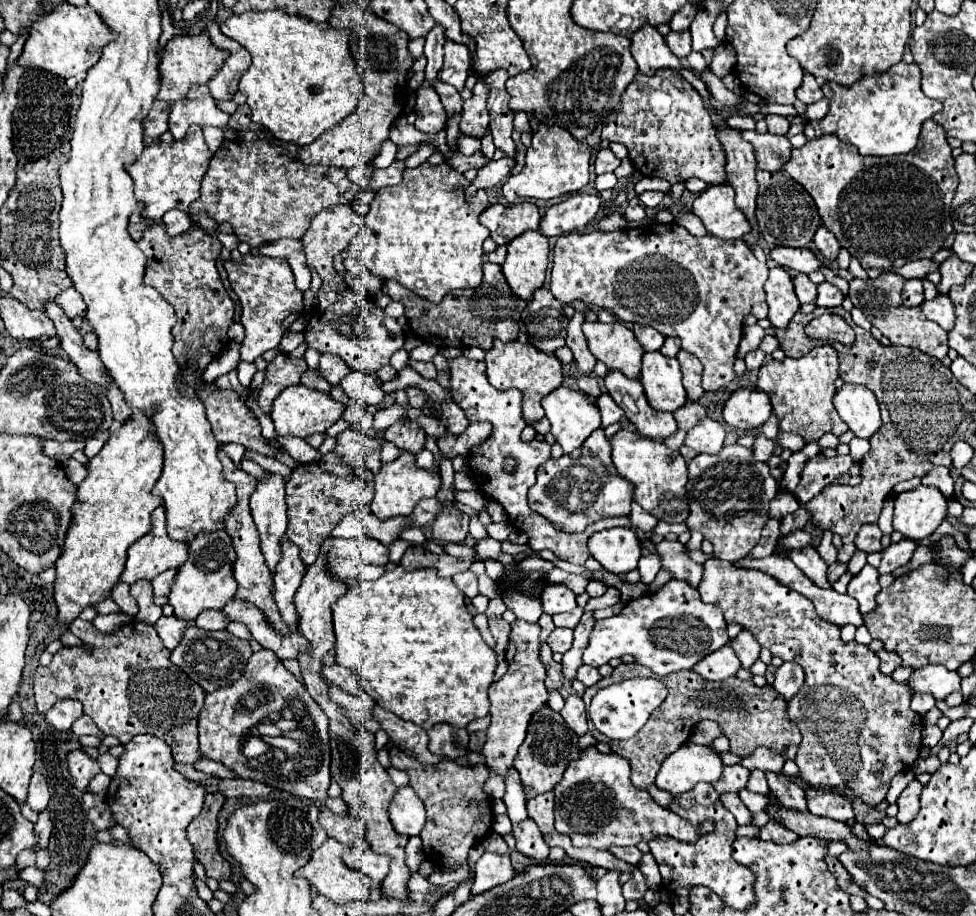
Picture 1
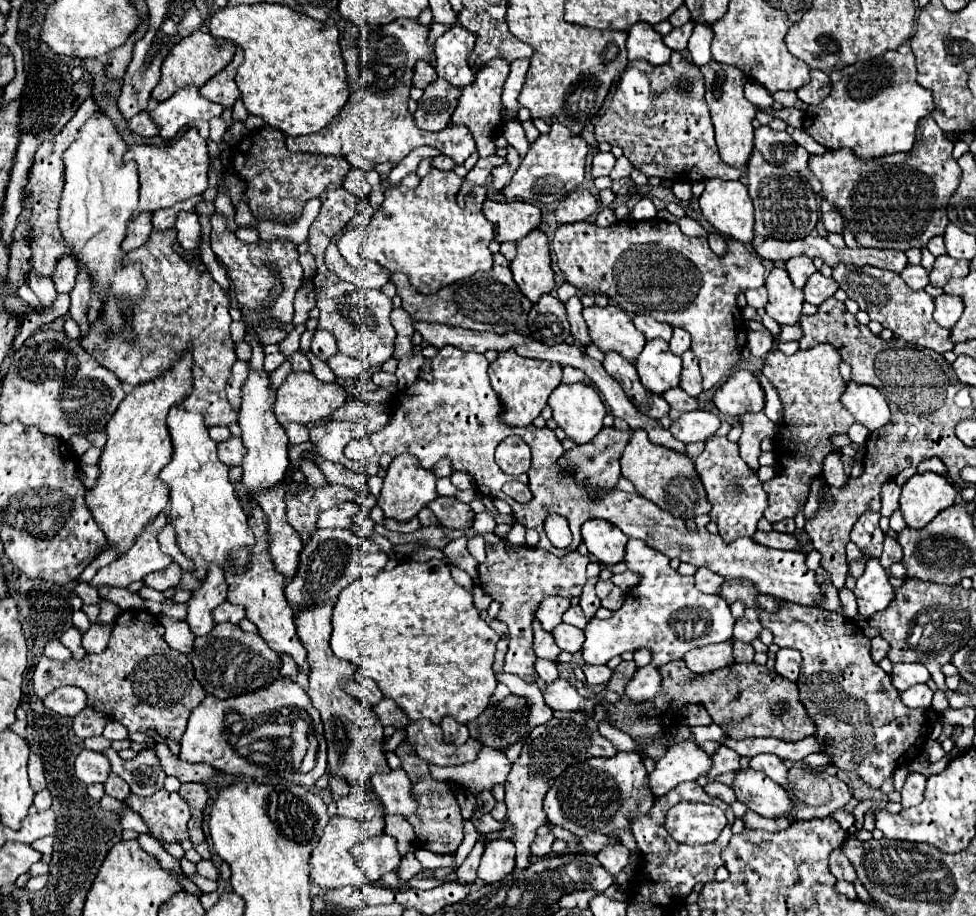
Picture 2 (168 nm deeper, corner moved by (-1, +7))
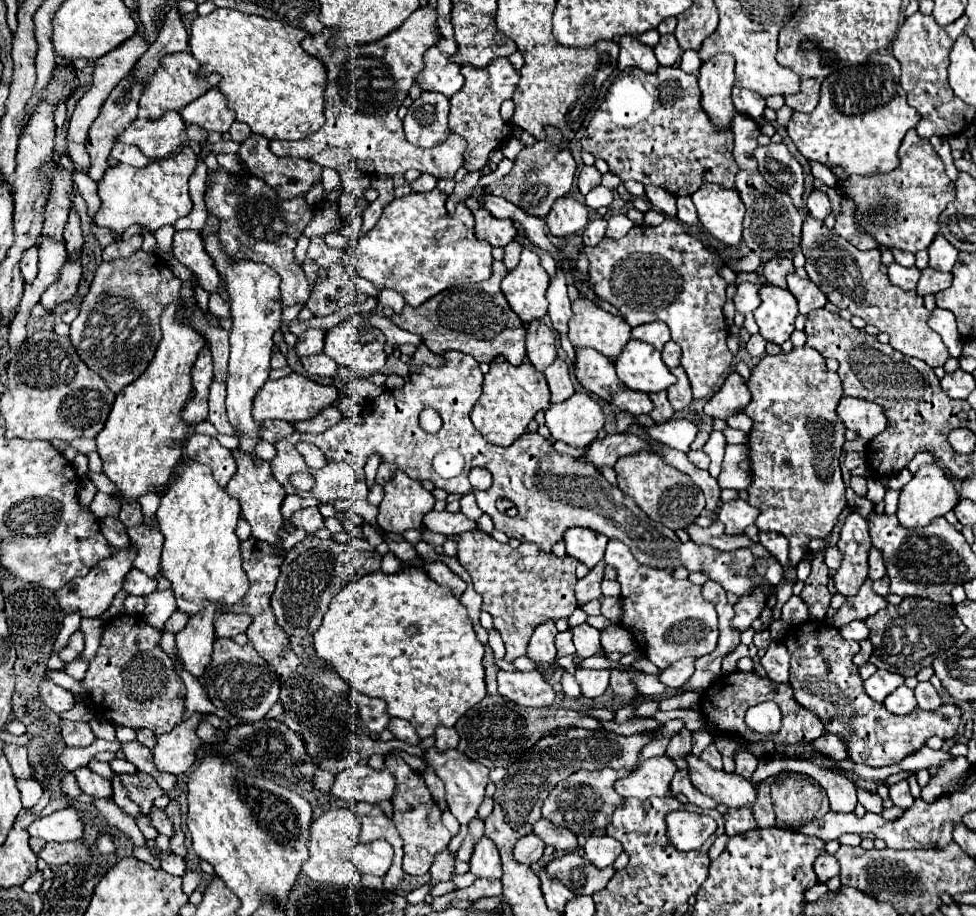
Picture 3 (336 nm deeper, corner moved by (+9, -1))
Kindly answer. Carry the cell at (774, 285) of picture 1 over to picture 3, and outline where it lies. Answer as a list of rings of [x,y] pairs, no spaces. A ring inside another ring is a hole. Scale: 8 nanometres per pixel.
[[[765,285],[759,289],[761,305],[753,311],[755,321],[759,325],[759,333],[765,341],[781,345],[795,331],[793,321],[799,315],[797,301],[787,289],[779,289],[773,285]]]

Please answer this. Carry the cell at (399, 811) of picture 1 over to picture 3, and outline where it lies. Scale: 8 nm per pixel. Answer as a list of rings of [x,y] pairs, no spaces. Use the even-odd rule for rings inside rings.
[[[357,763],[335,775],[331,793],[345,801],[367,801],[377,803],[391,799],[395,779],[387,769],[371,769],[367,763]]]

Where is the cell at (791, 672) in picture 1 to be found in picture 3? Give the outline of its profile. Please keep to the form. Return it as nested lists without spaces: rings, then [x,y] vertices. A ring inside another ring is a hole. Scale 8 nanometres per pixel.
[[[771,641],[767,653],[761,657],[761,665],[767,671],[767,677],[785,683],[789,681],[789,651],[781,641]]]

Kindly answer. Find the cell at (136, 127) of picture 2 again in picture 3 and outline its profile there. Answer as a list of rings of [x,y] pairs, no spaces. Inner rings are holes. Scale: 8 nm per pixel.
[[[117,143],[111,149],[111,157],[117,159],[119,163],[127,163],[131,167],[147,167],[149,165],[149,159],[141,151],[137,151],[137,147],[125,147],[123,143]]]

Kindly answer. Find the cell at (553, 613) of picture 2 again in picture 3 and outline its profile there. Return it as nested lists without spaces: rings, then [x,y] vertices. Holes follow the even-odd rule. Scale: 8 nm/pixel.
[[[543,623],[543,627],[537,627],[537,633],[533,633],[529,647],[527,647],[527,657],[535,663],[535,669],[545,677],[551,679],[555,673],[553,663],[557,661],[557,651],[553,645],[553,639],[557,635],[555,623]]]

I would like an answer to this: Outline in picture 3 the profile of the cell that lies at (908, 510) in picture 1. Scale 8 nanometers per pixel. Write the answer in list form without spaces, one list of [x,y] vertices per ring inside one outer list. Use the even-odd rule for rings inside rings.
[[[929,463],[929,465],[921,465],[917,469],[917,473],[913,475],[913,479],[901,489],[901,497],[899,497],[899,509],[897,509],[897,519],[903,527],[925,527],[929,525],[935,517],[943,517],[945,513],[949,513],[959,501],[959,495],[953,487],[953,483],[949,481],[949,477],[945,475],[945,471],[937,465],[937,463]]]

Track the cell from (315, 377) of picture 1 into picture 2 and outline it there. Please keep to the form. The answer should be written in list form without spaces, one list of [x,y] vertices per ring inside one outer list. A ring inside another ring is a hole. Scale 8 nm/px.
[[[297,351],[297,353],[293,353],[293,357],[291,357],[291,365],[293,365],[293,369],[295,371],[313,371],[313,367],[311,367],[311,363],[309,363],[309,359],[301,353],[301,351]]]

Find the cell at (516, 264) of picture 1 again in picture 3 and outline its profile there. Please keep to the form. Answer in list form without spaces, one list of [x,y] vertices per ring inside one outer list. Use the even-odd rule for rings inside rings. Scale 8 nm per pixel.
[[[523,249],[519,265],[501,281],[501,291],[519,319],[523,323],[531,323],[547,315],[547,285],[549,275],[541,267],[537,253]]]

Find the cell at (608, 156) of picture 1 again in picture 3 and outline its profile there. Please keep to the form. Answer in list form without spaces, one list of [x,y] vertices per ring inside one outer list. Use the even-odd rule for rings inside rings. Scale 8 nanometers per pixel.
[[[583,167],[581,173],[579,173],[579,179],[577,179],[577,185],[579,185],[579,191],[583,195],[587,195],[593,187],[597,187],[601,183],[601,173],[595,169],[595,167]]]

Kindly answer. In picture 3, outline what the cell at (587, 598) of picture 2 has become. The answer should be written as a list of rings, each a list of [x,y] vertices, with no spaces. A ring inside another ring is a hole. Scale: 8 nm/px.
[[[599,561],[583,579],[577,581],[575,595],[577,595],[579,605],[583,605],[583,603],[587,603],[587,601],[593,601],[593,599],[599,599],[599,597],[603,595],[603,593],[601,593],[603,569],[605,569],[605,561]]]

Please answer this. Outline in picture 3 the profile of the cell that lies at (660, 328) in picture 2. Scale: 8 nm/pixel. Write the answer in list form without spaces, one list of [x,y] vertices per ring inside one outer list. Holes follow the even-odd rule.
[[[661,321],[647,323],[647,325],[639,325],[639,327],[635,327],[631,333],[633,333],[633,339],[651,343],[655,349],[663,349],[663,345],[671,339],[669,327],[667,327],[665,323],[661,323]]]

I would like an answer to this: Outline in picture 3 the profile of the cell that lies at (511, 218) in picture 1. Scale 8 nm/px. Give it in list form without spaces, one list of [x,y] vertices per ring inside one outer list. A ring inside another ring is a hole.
[[[485,207],[475,209],[473,219],[475,219],[475,237],[489,241],[493,247],[505,247],[517,235],[513,221],[497,219]]]

